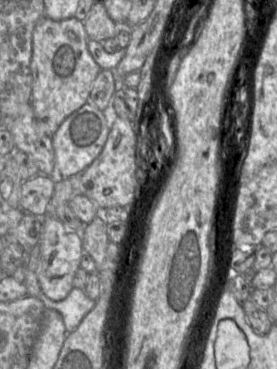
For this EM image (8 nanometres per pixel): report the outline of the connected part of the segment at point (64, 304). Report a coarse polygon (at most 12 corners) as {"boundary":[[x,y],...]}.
{"boundary":[[78,288],[62,301],[43,292],[37,298],[61,314],[67,334],[96,303]]}

